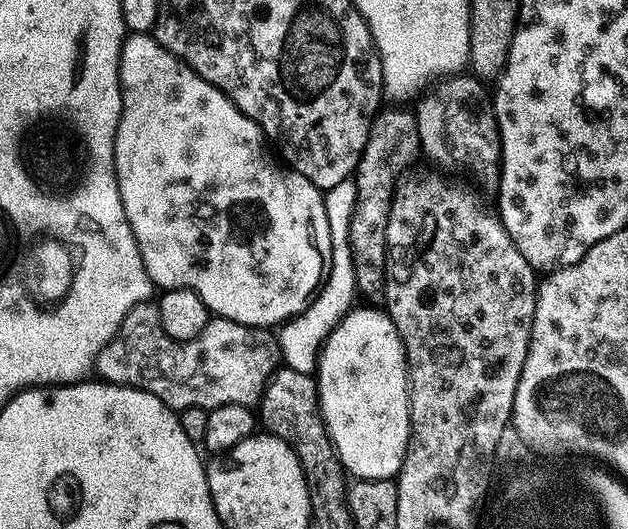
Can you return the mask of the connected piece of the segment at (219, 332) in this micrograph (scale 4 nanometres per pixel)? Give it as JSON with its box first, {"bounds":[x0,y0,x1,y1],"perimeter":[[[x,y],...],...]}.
{"bounds":[95,299,279,411],"perimeter":[[[146,299],[127,311],[117,334],[103,347],[103,351],[99,351],[95,373],[108,384],[129,385],[132,389],[147,391],[174,411],[189,407],[211,410],[227,403],[252,406],[253,400],[260,393],[262,396],[266,392],[276,365],[279,365],[279,346],[272,332],[261,327],[240,325],[226,317],[214,316],[195,339],[176,341],[171,339],[171,335],[167,335],[167,331],[163,331],[157,304]]]}

